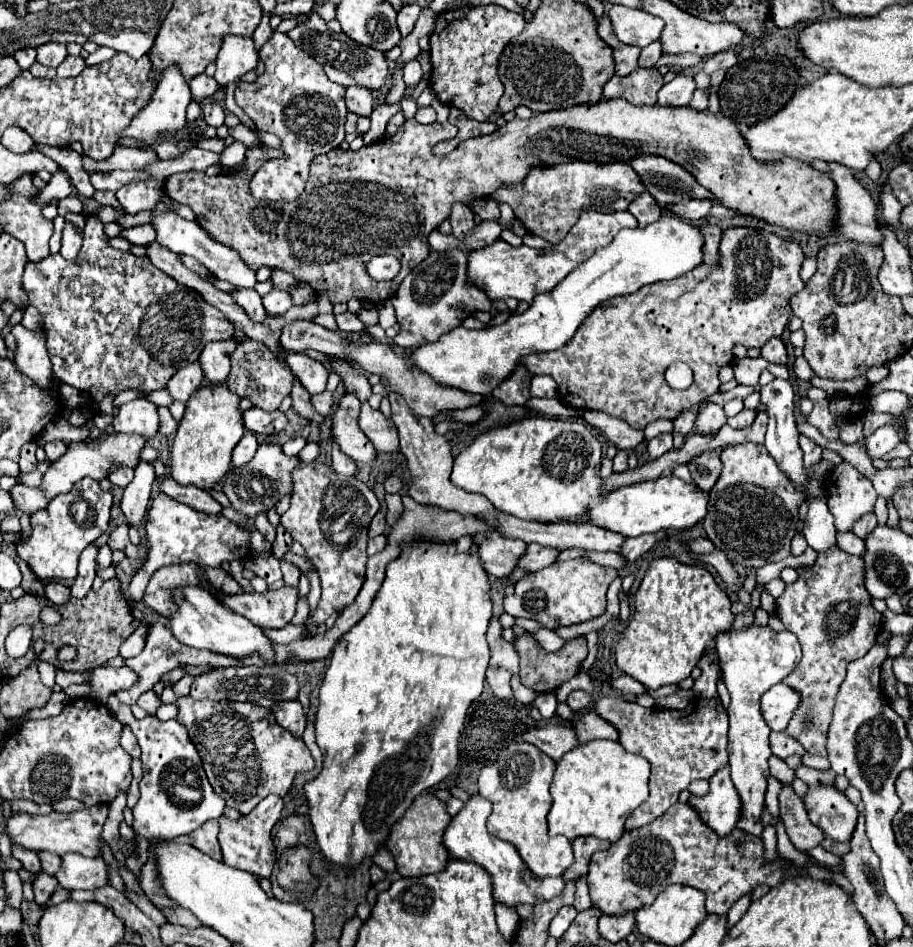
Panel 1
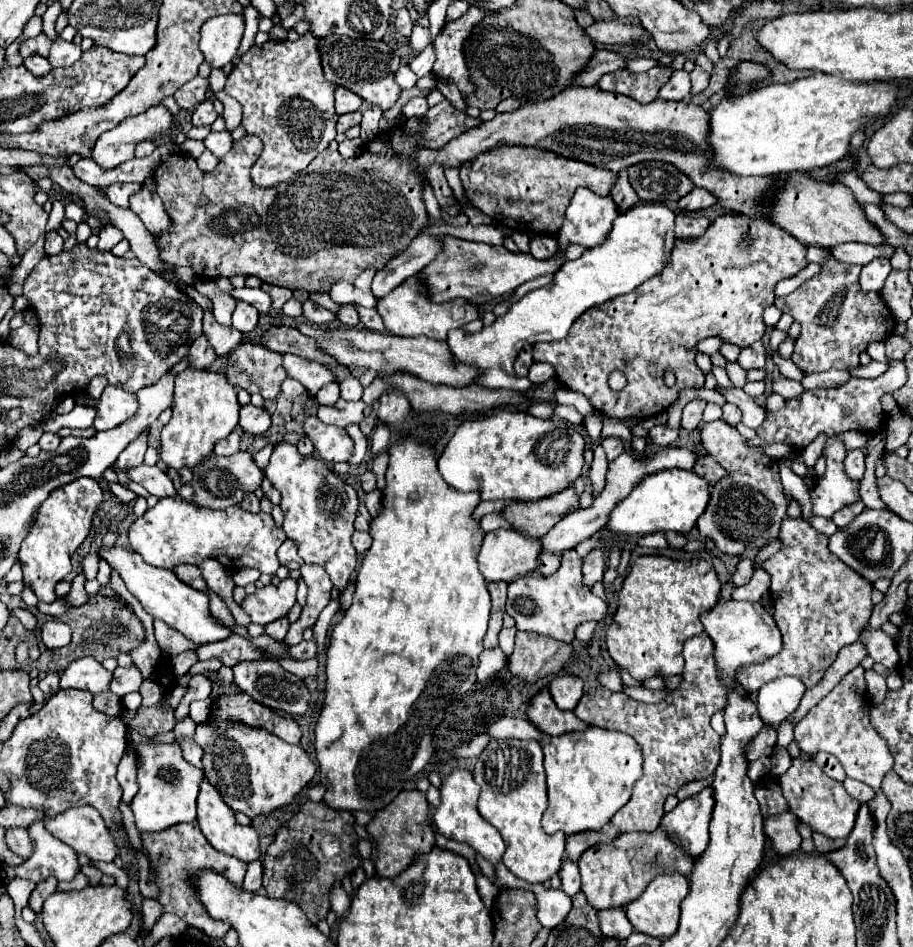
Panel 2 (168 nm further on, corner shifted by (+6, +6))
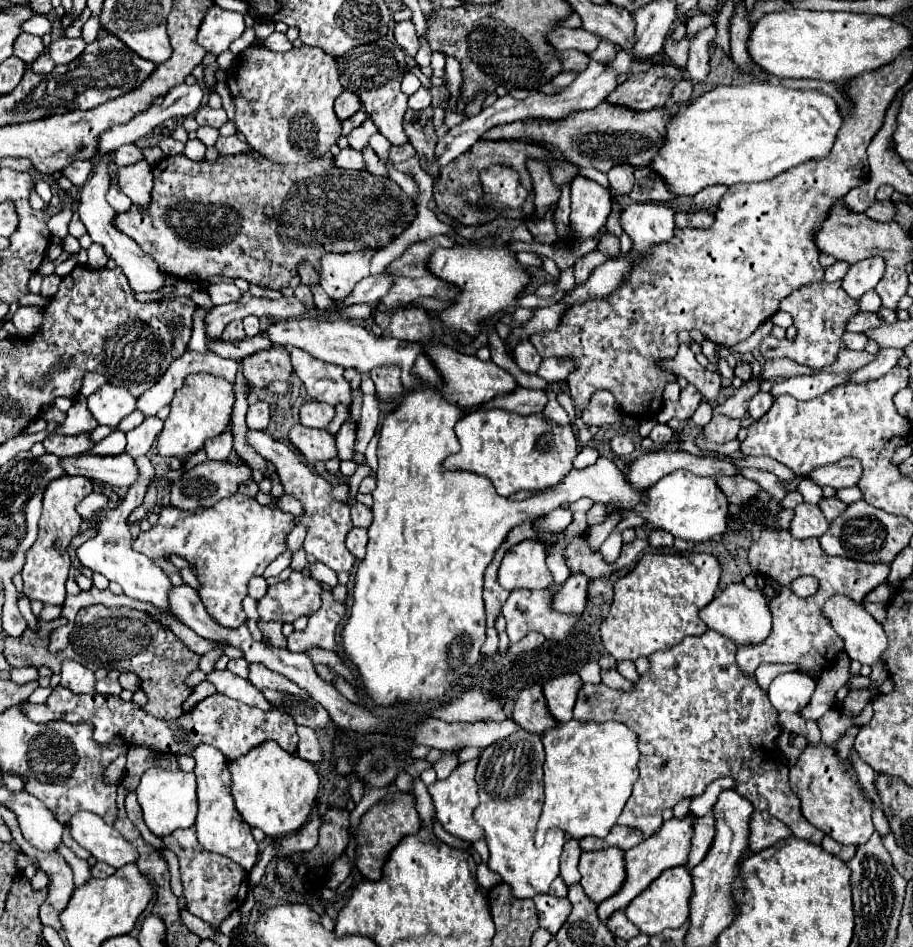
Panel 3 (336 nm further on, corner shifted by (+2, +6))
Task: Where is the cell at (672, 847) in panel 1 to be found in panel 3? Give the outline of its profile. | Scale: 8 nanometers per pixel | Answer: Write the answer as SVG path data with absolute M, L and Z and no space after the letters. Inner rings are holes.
M609 847L605 851L589 851L581 853L579 861L581 887L595 901L615 895L625 881L625 863L623 851L617 847Z

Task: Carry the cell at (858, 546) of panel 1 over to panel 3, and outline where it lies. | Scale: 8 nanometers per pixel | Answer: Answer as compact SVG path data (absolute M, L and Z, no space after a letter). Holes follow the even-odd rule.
M801 503L793 509L793 519L791 519L791 535L799 539L807 537L819 537L823 531L829 529L829 521L823 517L821 509L817 505L807 505Z

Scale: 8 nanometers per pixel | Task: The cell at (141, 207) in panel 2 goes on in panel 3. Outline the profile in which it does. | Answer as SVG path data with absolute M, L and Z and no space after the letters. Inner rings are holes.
M137 161L135 165L127 165L115 171L115 181L121 191L133 201L137 207L145 207L151 199L153 173L145 161Z

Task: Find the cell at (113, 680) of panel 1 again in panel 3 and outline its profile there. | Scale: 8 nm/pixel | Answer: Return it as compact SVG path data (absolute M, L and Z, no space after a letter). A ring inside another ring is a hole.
M67 659L61 665L61 685L75 695L91 693L95 685L95 675L91 669L75 663L73 659Z

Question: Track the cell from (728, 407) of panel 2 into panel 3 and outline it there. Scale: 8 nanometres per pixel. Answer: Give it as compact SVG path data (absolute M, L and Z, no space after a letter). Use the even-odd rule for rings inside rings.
M749 379L745 381L735 395L731 395L723 405L715 405L713 407L713 415L727 415L733 419L741 419L747 413L747 405L751 401L751 397L759 391L759 379Z

